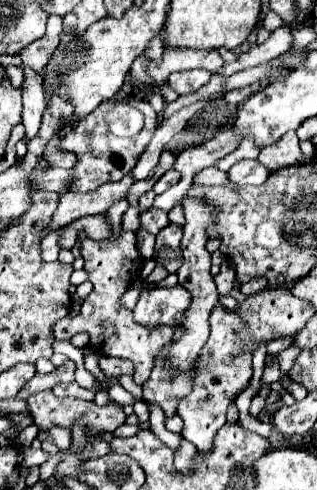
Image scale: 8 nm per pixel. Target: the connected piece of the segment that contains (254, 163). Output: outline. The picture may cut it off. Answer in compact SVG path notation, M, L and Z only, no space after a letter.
M239 160L237 164L233 164L229 168L229 178L235 184L253 184L259 186L267 180L267 176L271 174L269 168L265 168L259 160Z

